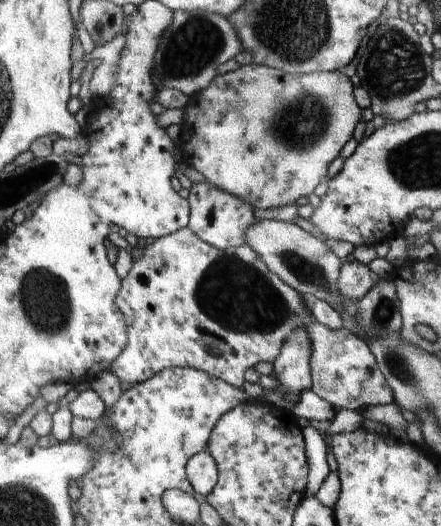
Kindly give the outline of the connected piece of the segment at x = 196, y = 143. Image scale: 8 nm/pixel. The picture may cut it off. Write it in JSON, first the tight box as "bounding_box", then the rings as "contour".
{"bounding_box":[177,63,363,209],"contour":[[[254,63],[239,66],[238,69],[224,74],[218,74],[214,81],[202,89],[202,91],[192,94],[188,98],[188,103],[184,108],[183,122],[177,127],[177,134],[180,142],[181,161],[196,169],[208,181],[216,187],[239,197],[243,202],[250,203],[253,208],[272,209],[293,205],[301,197],[309,197],[324,180],[327,178],[330,164],[339,157],[341,149],[345,143],[352,138],[354,129],[358,122],[362,120],[363,111],[354,100],[355,88],[343,70],[336,72],[311,72],[308,74],[286,73],[280,69],[274,69],[266,65],[256,65]]]}

